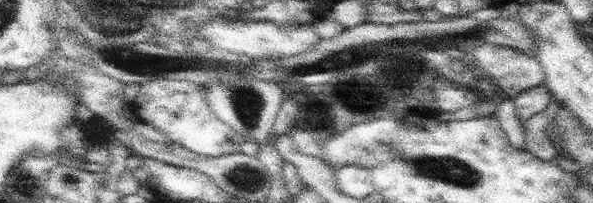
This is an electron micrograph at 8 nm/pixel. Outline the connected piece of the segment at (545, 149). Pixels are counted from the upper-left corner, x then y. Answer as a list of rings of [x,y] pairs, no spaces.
[[[551,95],[549,107],[545,111],[542,111],[542,113],[533,115],[524,124],[525,145],[527,149],[544,161],[549,161],[555,157],[553,147],[549,145],[550,138],[546,130],[552,121],[554,121],[554,117],[559,110],[561,110],[561,103],[555,99],[555,96]]]

